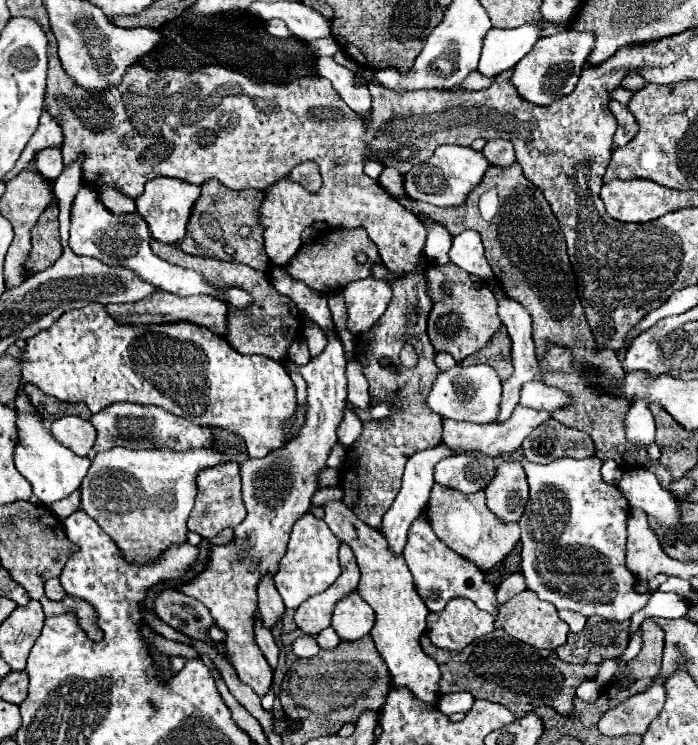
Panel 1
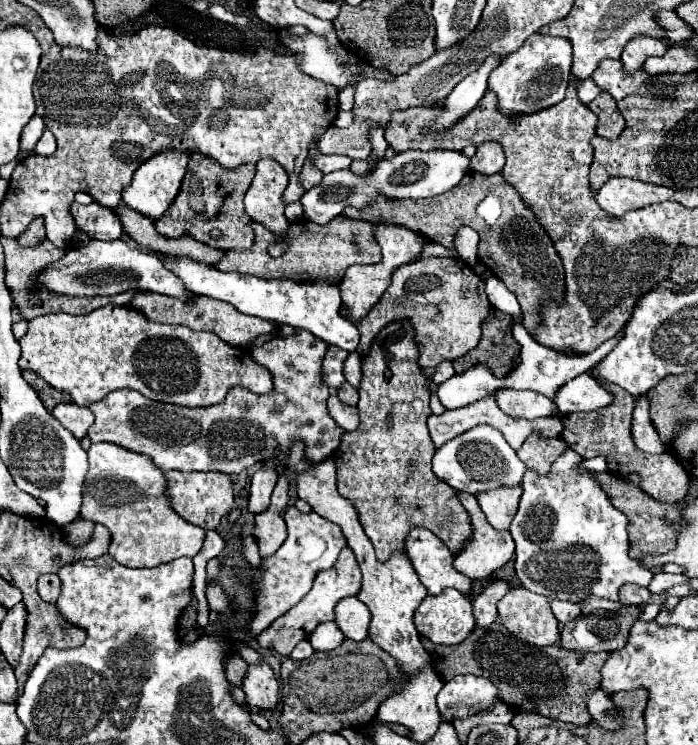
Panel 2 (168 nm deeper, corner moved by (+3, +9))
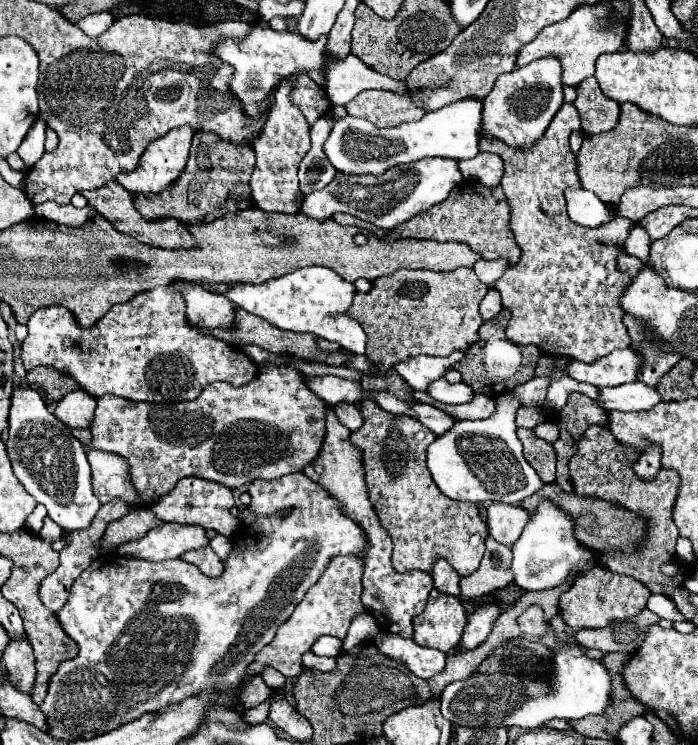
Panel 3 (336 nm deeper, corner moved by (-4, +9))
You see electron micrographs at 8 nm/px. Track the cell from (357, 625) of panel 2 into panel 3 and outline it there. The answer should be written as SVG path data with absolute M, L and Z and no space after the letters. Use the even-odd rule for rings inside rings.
M360 612L352 618L352 624L350 624L350 630L348 630L348 636L344 640L344 650L352 650L356 648L358 644L362 642L368 642L368 640L374 640L378 636L380 628L376 624L376 618L370 614L370 612Z

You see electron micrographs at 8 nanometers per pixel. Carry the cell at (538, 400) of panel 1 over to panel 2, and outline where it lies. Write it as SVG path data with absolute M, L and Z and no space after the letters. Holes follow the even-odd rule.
M581 374L569 380L569 384L561 388L561 392L557 392L555 404L559 408L559 414L565 416L571 412L599 410L613 404L613 400L615 396L601 384L597 384L597 380L593 380L589 374Z

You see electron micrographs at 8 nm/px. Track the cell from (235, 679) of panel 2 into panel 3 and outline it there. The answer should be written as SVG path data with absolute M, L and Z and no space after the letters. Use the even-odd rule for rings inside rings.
M252 676L252 680L248 680L248 684L244 684L244 688L240 690L240 702L244 708L254 708L262 704L268 696L270 696L270 688L260 676Z

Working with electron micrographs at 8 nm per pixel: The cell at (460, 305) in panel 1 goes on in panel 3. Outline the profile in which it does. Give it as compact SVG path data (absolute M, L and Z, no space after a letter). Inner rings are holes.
M456 268L452 272L432 272L432 270L400 270L392 276L376 278L372 282L372 290L368 294L358 292L354 296L352 308L348 314L360 322L368 336L366 358L374 364L374 372L378 376L386 376L400 360L408 360L412 356L448 356L454 350L468 350L476 344L478 328L482 326L480 302L484 300L488 286L478 280L472 268Z

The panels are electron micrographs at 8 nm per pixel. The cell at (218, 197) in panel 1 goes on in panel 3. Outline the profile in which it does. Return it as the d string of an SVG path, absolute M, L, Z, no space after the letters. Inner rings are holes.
M196 132L190 148L190 158L186 164L186 172L164 192L156 196L134 196L136 208L142 212L146 220L162 220L162 218L174 218L182 224L190 226L200 226L200 224L210 224L212 220L230 214L230 212L240 212L236 208L236 200L252 204L252 188L248 184L252 170L244 168L254 168L256 156L252 148L246 146L234 146L228 142L222 142L216 134L212 132Z

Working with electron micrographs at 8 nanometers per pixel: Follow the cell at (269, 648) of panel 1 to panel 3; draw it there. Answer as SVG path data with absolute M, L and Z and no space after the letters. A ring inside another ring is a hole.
M210 546L200 548L200 550L186 552L186 554L182 556L182 560L196 564L196 566L198 566L206 576L210 576L210 578L216 578L216 576L220 576L220 574L224 572L222 562L218 560L218 556L212 552L212 548L210 548Z

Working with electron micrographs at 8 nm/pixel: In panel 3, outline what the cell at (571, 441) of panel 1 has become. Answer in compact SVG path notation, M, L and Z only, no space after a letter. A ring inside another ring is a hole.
M518 428L518 438L524 444L524 456L532 464L532 468L538 472L544 484L554 482L556 476L556 452L552 444L536 438L532 430Z

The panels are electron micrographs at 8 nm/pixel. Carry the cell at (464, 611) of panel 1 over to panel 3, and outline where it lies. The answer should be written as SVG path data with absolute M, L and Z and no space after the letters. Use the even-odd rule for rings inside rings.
M432 590L424 612L414 618L414 642L450 652L460 644L466 622L460 598Z

